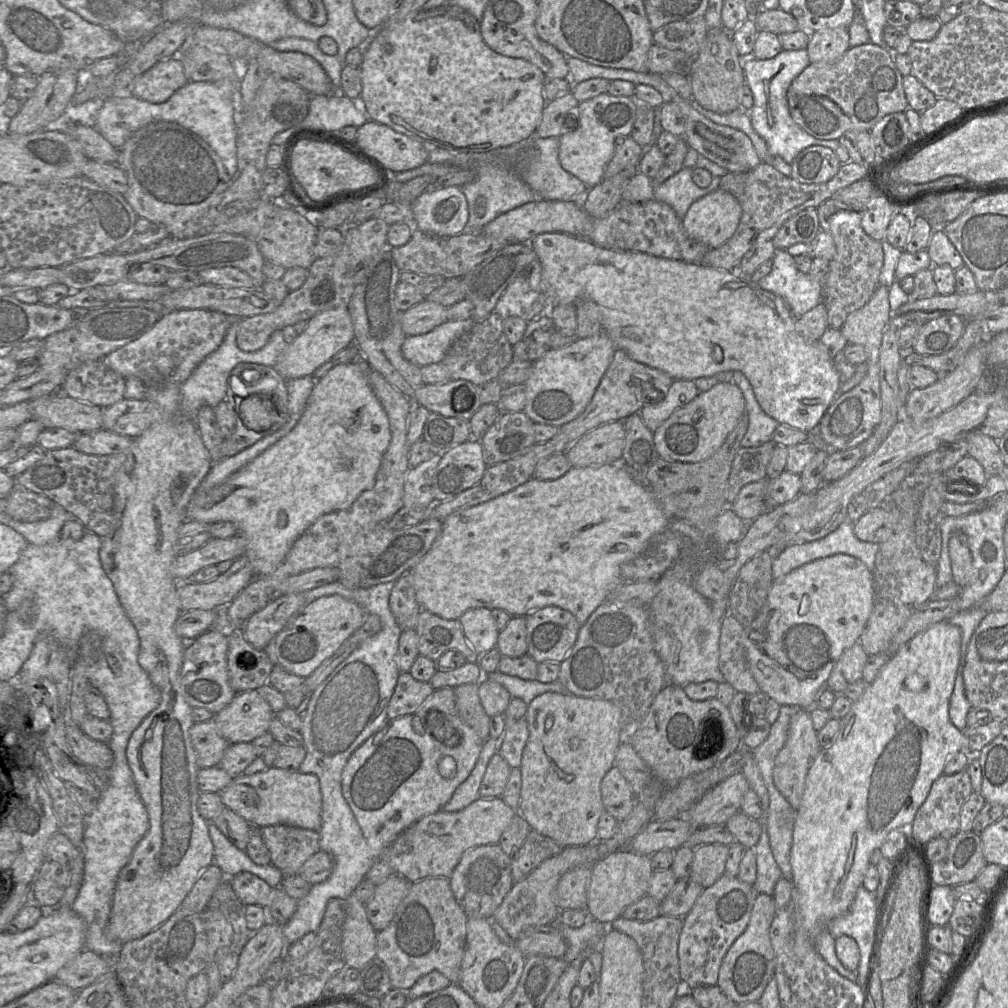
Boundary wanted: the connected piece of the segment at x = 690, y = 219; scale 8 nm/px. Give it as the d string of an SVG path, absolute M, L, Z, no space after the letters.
M719 188L693 202L682 223L689 236L714 249L734 235L741 215L738 200Z

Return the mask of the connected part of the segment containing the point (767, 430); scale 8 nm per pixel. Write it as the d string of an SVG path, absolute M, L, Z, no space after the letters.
M733 371L732 383L741 389L746 401L746 414L749 417L747 431L740 443L741 447L758 447L771 441L779 423L762 410L749 380L742 372Z

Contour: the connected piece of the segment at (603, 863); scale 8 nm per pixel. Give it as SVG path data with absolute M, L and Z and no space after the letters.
M622 849L608 854L592 868L591 883L587 893L586 911L590 918L603 924L611 924L621 917L623 910L647 895L653 874L650 856Z

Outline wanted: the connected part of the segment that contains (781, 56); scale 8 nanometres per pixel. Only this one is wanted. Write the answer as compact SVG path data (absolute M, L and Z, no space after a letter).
M807 49L784 50L775 57L759 60L753 56L744 59L743 70L745 82L753 94L753 106L749 116L753 129L765 140L769 154L772 157L781 157L788 164L792 164L795 157L810 146L824 146L835 151L839 140L822 140L815 138L799 127L792 119L788 102L787 91L792 81L810 64Z

